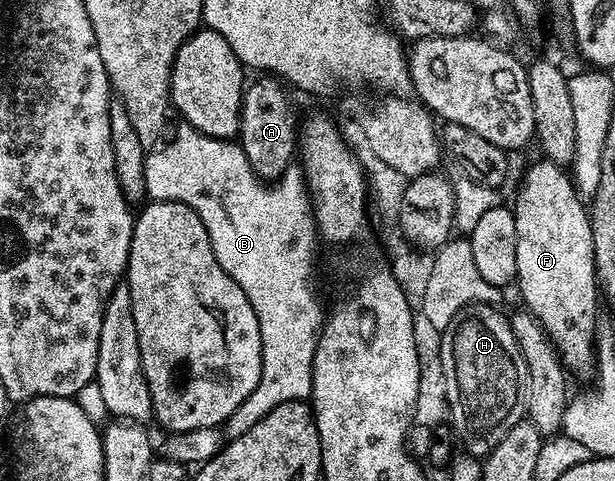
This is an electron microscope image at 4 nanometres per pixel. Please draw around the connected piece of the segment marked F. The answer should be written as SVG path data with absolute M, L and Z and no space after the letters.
M539 159L524 173L514 204L514 223L517 224L516 281L520 285L523 308L542 323L546 335L552 341L565 370L591 374L596 367L596 297L598 282L595 271L594 243L592 242L592 218L580 200L569 170L553 161Z

